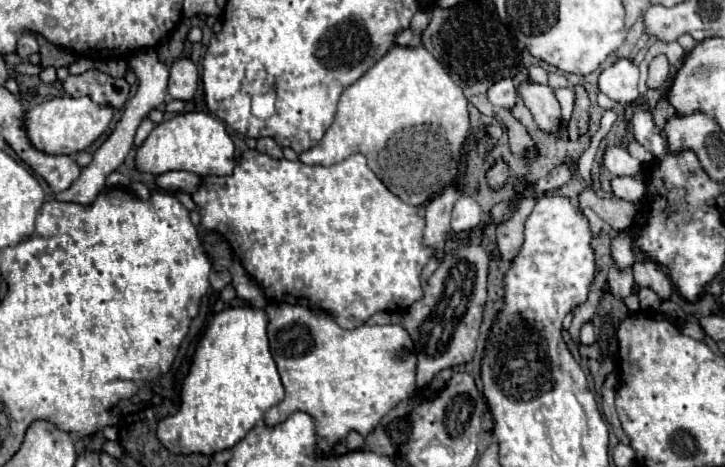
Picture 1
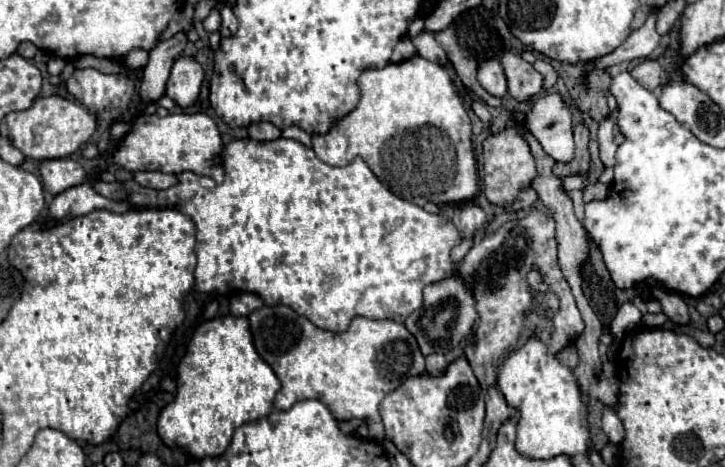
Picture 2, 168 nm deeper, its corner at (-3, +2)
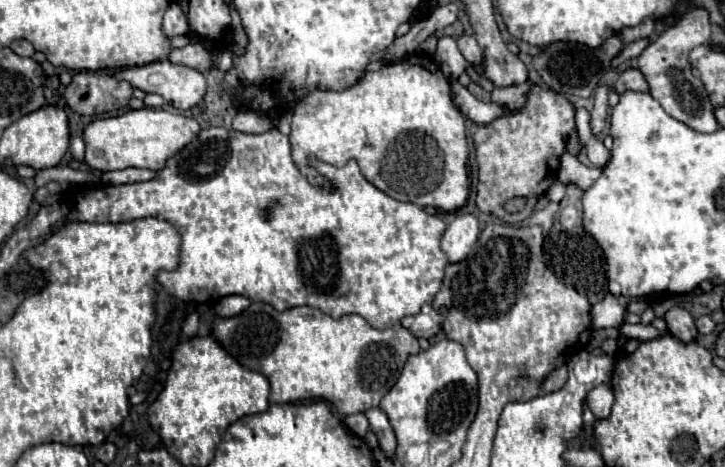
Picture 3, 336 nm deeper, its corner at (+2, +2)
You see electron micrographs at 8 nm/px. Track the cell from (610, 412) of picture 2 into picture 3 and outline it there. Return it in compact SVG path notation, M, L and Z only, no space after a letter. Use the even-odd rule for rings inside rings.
M606 383L604 385L598 385L596 389L592 389L588 393L588 407L592 409L592 413L594 413L596 419L610 417L612 403L614 403L614 395L612 395L610 385L606 385Z

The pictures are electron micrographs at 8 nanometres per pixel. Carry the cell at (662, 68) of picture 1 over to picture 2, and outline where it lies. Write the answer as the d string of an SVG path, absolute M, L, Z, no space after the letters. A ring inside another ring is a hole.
M645 59L641 61L633 71L631 71L633 79L643 85L645 89L649 91L657 91L661 87L661 77L663 77L663 69L657 61L651 61L651 59Z

